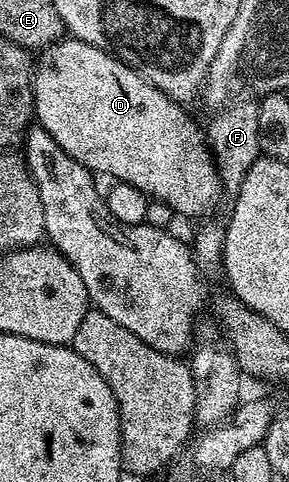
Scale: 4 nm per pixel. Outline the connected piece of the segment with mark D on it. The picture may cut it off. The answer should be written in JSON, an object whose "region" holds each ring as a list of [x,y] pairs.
{"region":[[[59,40],[41,50],[39,57],[42,58],[37,58],[34,66],[34,117],[37,124],[42,125],[44,131],[48,131],[48,135],[52,135],[52,139],[56,139],[56,143],[60,143],[60,147],[64,151],[68,151],[68,155],[72,155],[72,159],[76,159],[81,165],[85,165],[95,175],[107,173],[108,176],[114,177],[110,179],[117,179],[119,182],[136,187],[140,192],[146,194],[147,198],[168,203],[168,207],[172,207],[175,214],[181,216],[183,213],[186,217],[202,217],[221,197],[224,197],[222,180],[218,174],[218,167],[214,163],[214,155],[210,151],[207,134],[204,132],[203,126],[201,129],[186,114],[187,106],[185,104],[173,101],[168,95],[164,95],[164,91],[160,91],[141,73],[130,69],[122,61],[119,61],[114,54],[106,53],[102,49],[92,47],[83,41]]]}

